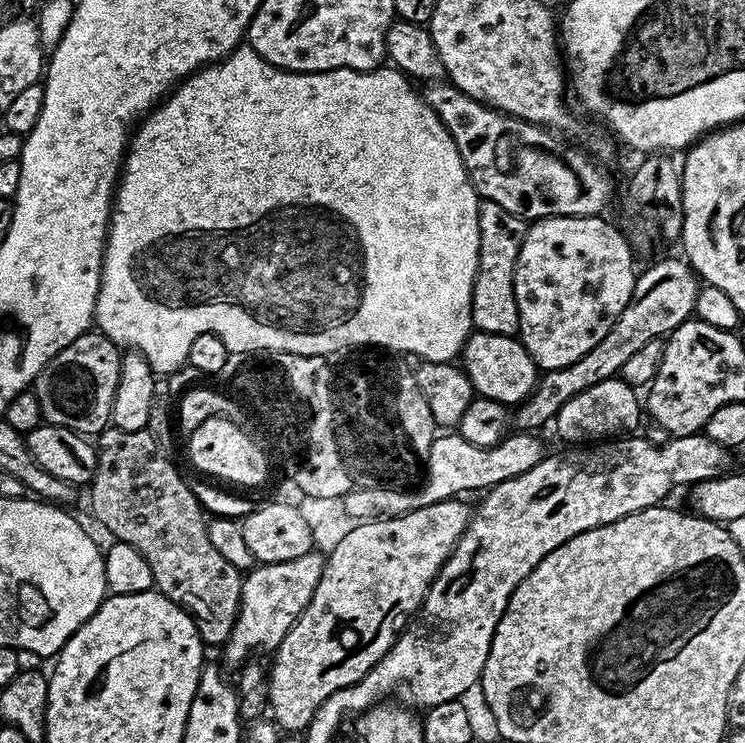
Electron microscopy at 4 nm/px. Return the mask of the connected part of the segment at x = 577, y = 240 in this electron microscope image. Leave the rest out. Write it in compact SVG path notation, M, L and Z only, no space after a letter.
M603 215L598 216L547 216L544 220L533 220L528 224L528 233L522 242L522 250L518 250L518 262L514 270L514 298L518 302L518 318L520 319L520 331L518 338L524 343L524 348L530 354L530 358L536 363L537 369L544 372L553 372L562 366L570 366L570 362L578 362L582 354L590 354L602 338L614 326L618 314L626 310L626 302L630 302L630 294L636 285L637 269L632 269L632 248L628 240L612 224L604 221Z

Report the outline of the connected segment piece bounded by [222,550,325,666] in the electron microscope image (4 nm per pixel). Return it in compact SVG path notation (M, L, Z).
M313 550L302 554L302 558L290 558L290 562L262 564L253 567L244 576L240 613L234 622L230 638L222 646L225 665L243 666L253 659L252 652L259 648L274 650L280 645L282 638L286 638L302 610L306 610L314 594L314 586L318 586L318 578L322 578L325 557L319 556L318 552Z

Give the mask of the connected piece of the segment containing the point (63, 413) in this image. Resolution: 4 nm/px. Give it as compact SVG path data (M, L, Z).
M99 330L83 332L77 340L70 342L66 350L62 350L36 376L34 391L38 402L42 406L44 420L49 424L66 426L70 430L79 432L81 436L89 438L109 427L112 419L112 403L114 390L118 390L118 378L122 363L121 349L108 336Z

